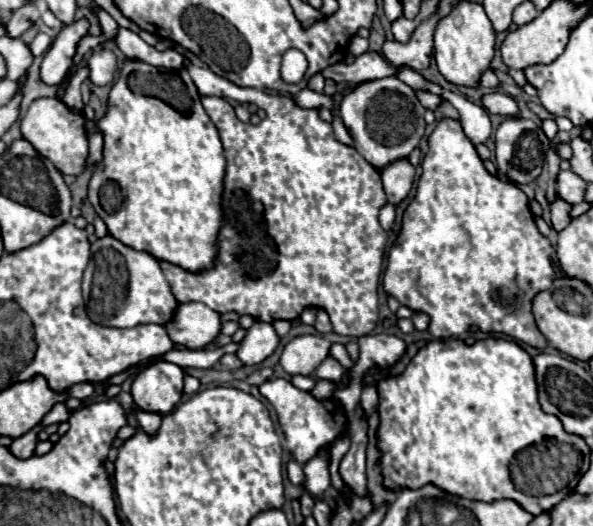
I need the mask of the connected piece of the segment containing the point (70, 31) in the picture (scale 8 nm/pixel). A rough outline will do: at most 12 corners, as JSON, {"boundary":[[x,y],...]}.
{"boundary":[[78,20],[62,28],[46,50],[40,78],[60,84],[88,34],[88,22]]}

